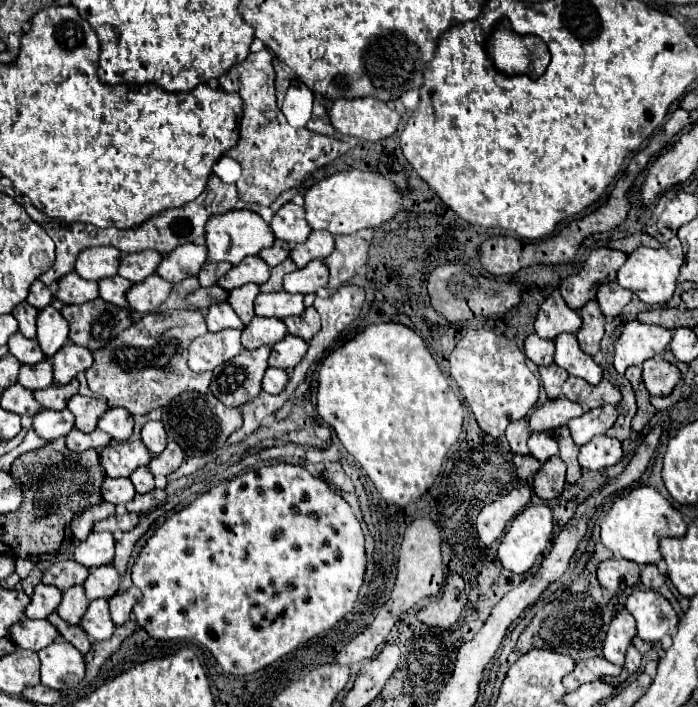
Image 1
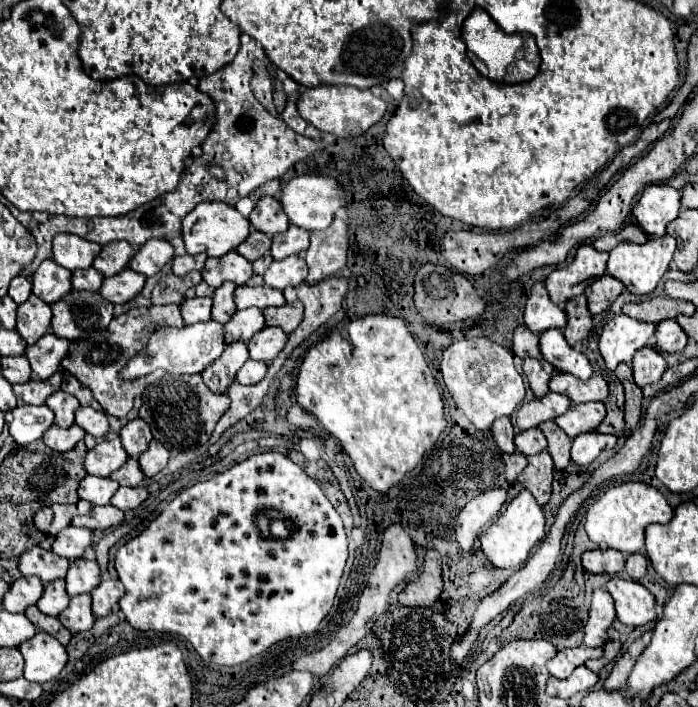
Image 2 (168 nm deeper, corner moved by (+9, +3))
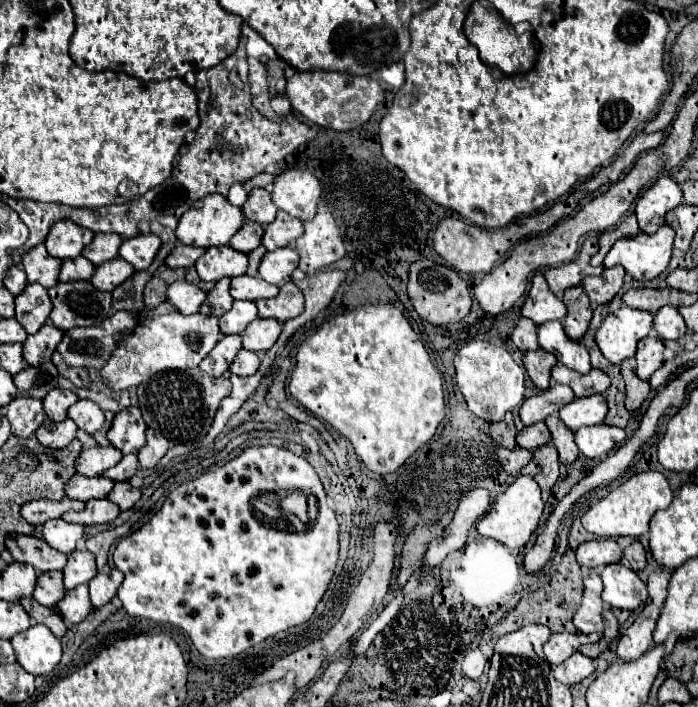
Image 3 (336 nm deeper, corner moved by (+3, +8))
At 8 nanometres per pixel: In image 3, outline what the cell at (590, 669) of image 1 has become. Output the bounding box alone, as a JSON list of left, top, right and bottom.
[543,634,599,666]

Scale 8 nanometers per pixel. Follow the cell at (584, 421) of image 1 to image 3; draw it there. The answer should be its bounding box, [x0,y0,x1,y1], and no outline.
[559,394,607,432]

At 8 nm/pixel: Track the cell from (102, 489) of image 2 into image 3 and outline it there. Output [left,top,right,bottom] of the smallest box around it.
[65,476,113,500]

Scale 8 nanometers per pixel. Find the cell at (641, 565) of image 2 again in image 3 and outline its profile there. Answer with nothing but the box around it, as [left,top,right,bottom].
[623,540,647,570]

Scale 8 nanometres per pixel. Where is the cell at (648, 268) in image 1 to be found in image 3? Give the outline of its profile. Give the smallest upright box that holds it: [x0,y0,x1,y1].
[605,226,675,280]

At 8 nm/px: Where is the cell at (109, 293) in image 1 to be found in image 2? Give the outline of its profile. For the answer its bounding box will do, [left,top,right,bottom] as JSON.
[71,269,103,291]

